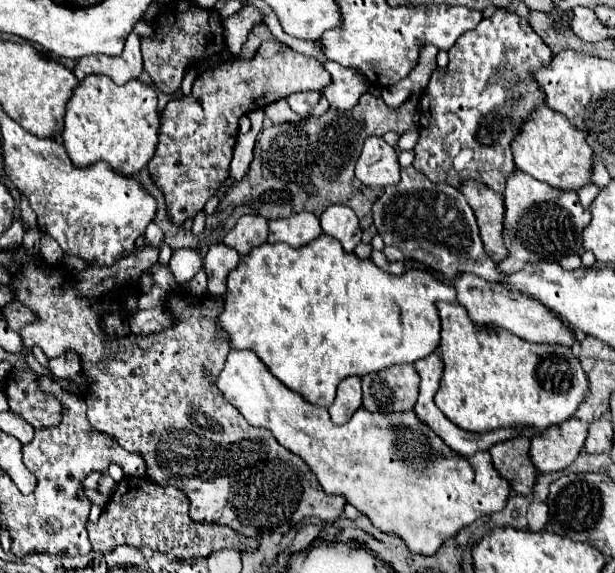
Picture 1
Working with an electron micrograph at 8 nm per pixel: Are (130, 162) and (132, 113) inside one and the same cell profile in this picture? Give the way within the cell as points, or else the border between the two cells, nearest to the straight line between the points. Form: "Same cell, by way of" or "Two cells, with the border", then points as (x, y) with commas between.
Same cell, by way of (130, 137)

